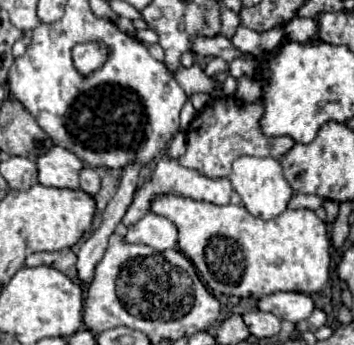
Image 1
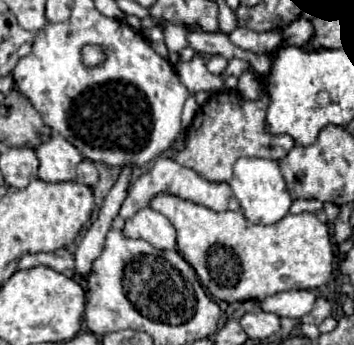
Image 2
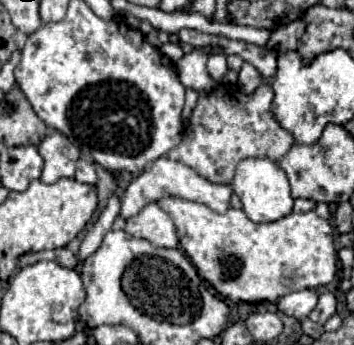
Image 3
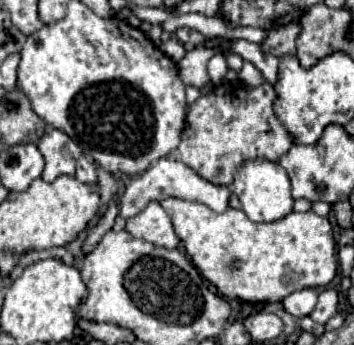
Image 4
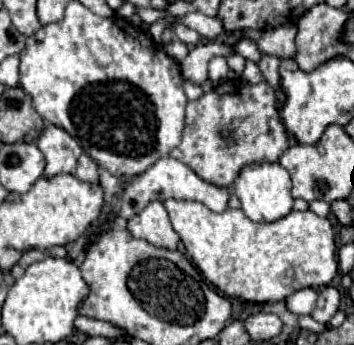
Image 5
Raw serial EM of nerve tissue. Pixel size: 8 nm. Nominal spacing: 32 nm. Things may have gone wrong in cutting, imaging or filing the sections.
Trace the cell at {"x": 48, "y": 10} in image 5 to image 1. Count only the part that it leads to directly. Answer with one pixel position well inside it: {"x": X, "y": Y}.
{"x": 51, "y": 7}

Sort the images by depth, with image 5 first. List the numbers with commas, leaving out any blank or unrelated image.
5, 4, 3, 2, 1

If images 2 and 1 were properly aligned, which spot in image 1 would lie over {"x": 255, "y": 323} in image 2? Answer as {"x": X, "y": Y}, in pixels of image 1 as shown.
{"x": 256, "y": 321}

